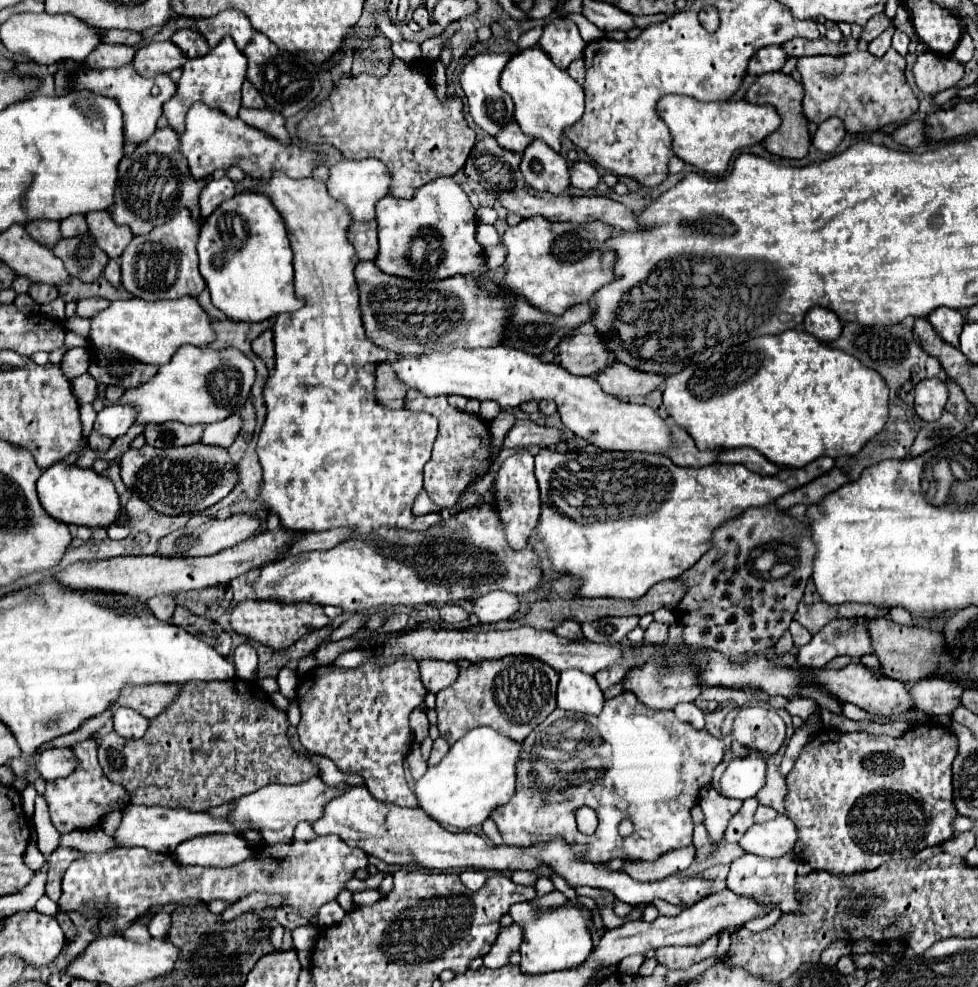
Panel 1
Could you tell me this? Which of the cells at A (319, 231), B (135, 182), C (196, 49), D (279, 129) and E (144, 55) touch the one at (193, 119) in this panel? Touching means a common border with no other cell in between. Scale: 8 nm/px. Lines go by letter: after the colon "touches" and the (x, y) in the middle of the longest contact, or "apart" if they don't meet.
A: touches (285, 175)
B: touches (187, 162)
C: apart
D: touches (263, 131)
E: apart

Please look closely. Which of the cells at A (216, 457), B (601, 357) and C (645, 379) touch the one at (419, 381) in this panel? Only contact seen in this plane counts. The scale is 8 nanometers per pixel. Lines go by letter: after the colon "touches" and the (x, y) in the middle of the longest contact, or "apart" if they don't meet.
A: apart
B: touches (573, 373)
C: touches (608, 393)

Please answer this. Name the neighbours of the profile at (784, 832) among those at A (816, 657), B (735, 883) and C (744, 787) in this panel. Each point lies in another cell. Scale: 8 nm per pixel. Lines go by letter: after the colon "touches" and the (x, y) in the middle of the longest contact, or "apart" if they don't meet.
A: apart
B: touches (768, 857)
C: apart

